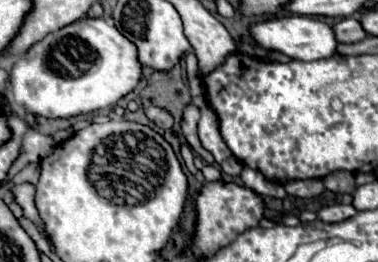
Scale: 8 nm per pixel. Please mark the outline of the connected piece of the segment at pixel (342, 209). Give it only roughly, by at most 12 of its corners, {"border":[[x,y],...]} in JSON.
{"border":[[347,204],[323,208],[317,216],[323,222],[341,222],[357,210]]}

